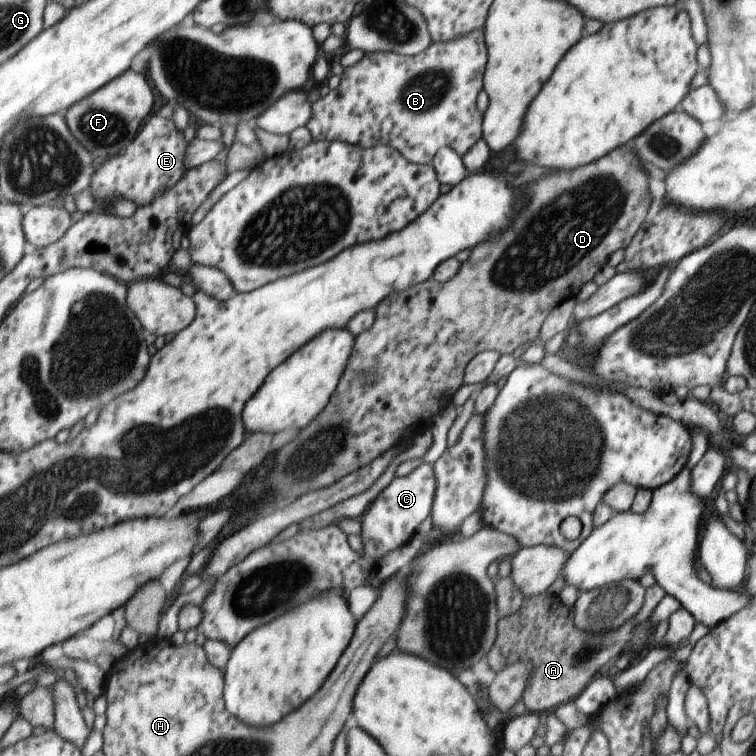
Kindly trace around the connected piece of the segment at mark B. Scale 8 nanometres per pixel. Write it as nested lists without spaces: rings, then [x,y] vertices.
[[[475,29],[472,33],[464,34],[450,41],[434,41],[427,50],[418,55],[402,55],[392,52],[366,53],[361,56],[361,60],[356,65],[345,66],[344,70],[340,72],[342,81],[338,88],[328,92],[324,98],[320,98],[315,104],[311,104],[311,120],[306,126],[312,132],[313,141],[343,141],[365,148],[386,144],[400,151],[410,163],[417,163],[418,165],[431,165],[440,150],[446,147],[462,157],[476,142],[482,139],[482,113],[477,108],[477,97],[484,89],[487,66],[488,55],[486,53],[484,29]]]

